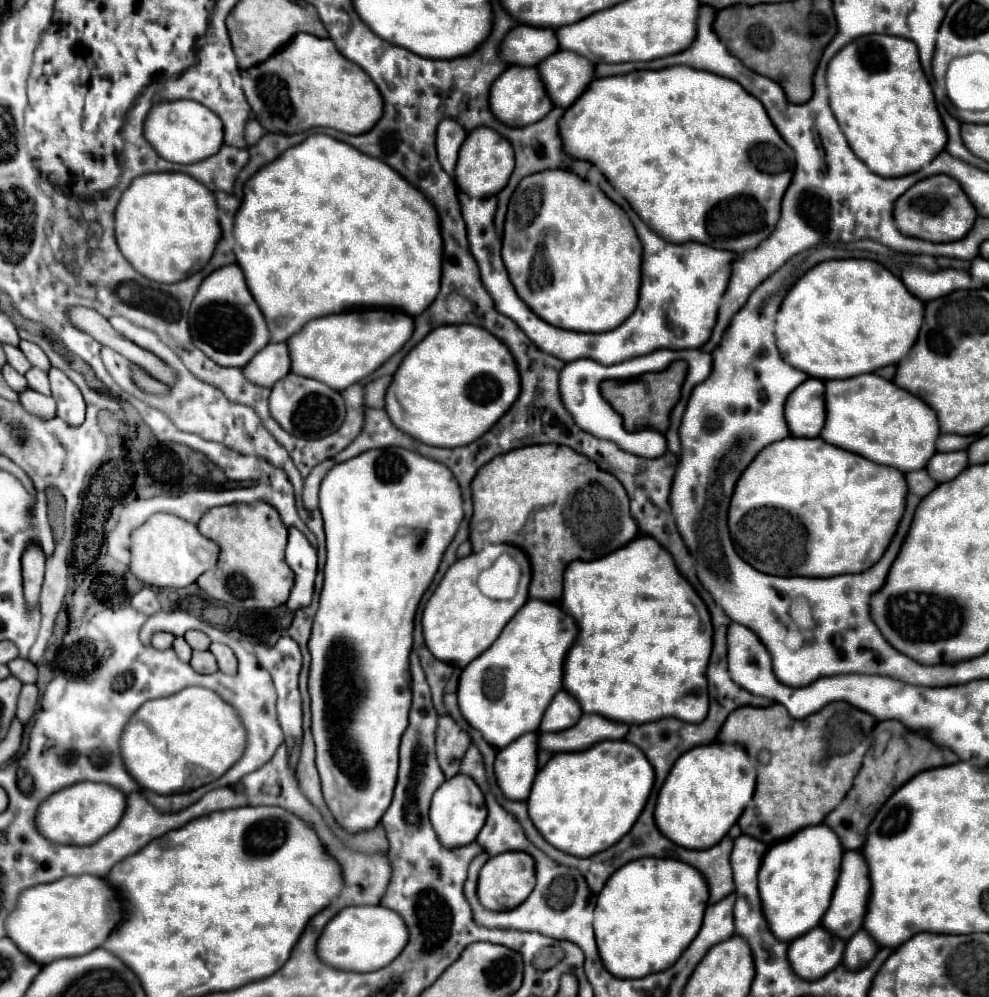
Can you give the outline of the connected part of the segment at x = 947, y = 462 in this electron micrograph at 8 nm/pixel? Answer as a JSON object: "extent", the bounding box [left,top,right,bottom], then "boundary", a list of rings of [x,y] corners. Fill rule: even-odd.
{"extent":[927,452,969,482],"boundary":[[[937,452],[929,464],[927,464],[927,472],[931,474],[933,480],[937,482],[947,482],[955,476],[959,476],[959,472],[963,472],[963,468],[969,466],[969,460],[967,460],[967,452],[947,452],[947,454],[941,454]]]}

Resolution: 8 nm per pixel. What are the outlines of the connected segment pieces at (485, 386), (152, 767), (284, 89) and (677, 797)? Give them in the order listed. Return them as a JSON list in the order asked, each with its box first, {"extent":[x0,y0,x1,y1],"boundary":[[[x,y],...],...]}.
[{"extent":[387,324,519,448],"boundary":[[[473,324],[431,330],[401,362],[387,390],[387,414],[405,434],[441,448],[467,446],[487,432],[519,396],[519,370],[509,348]]]},{"extent":[121,686,245,794],"boundary":[[[189,686],[181,692],[145,702],[125,726],[121,756],[131,776],[157,794],[189,792],[223,776],[245,752],[245,728],[239,712],[217,692]]]},{"extent":[241,34,383,134],"boundary":[[[297,34],[269,60],[241,70],[247,102],[267,132],[297,134],[315,126],[329,126],[347,134],[369,132],[383,116],[383,98],[363,68],[337,50],[329,38]]]},{"extent":[655,742,755,850],"boundary":[[[711,742],[679,756],[673,764],[655,808],[655,822],[675,844],[689,850],[703,850],[727,836],[755,792],[755,770],[751,756],[739,744]]]}]

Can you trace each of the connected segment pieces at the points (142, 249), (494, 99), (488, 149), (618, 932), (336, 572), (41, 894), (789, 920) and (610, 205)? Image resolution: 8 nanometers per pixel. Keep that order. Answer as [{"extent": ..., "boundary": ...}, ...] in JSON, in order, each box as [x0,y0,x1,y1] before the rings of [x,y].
[{"extent":[115,172,221,282],"boundary":[[[183,172],[143,174],[123,192],[115,210],[117,244],[137,272],[155,282],[179,282],[199,272],[221,240],[215,194]]]},{"extent":[491,68,553,126],"boundary":[[[507,68],[491,86],[491,110],[507,126],[527,126],[545,118],[553,108],[553,102],[539,78],[539,68]]]},{"extent":[455,128,515,198],"boundary":[[[475,128],[467,134],[467,140],[459,150],[459,160],[455,166],[455,182],[463,192],[469,192],[475,198],[487,198],[499,194],[507,186],[513,168],[515,168],[515,152],[511,148],[511,142],[491,128]]]},{"extent":[595,858,707,978],"boundary":[[[639,858],[621,866],[605,884],[595,908],[595,938],[605,968],[619,978],[645,978],[663,972],[677,962],[703,924],[707,908],[707,884],[689,864],[671,858]]]},{"extent":[309,448,463,832],"boundary":[[[383,448],[383,450],[367,450],[347,462],[341,462],[329,470],[321,484],[319,492],[319,508],[325,520],[325,534],[327,534],[327,566],[325,566],[325,584],[319,598],[319,610],[313,622],[313,632],[309,638],[309,652],[311,652],[311,670],[309,670],[309,694],[311,694],[311,712],[313,712],[313,738],[317,746],[317,770],[321,776],[321,788],[329,810],[333,812],[335,820],[349,832],[371,830],[385,810],[391,804],[393,788],[397,782],[397,768],[399,768],[399,742],[407,728],[407,716],[411,708],[411,672],[409,672],[409,652],[413,646],[413,620],[417,614],[417,606],[433,582],[433,576],[441,564],[443,552],[451,544],[453,536],[459,530],[459,522],[463,520],[463,496],[461,488],[451,476],[451,470],[427,456],[411,452],[407,448]]]},{"extent":[7,874,123,964],"boundary":[[[83,874],[65,876],[51,884],[23,890],[15,912],[7,918],[7,934],[17,948],[39,964],[49,964],[63,956],[81,956],[103,946],[107,936],[123,918],[123,910],[113,910],[113,888],[105,878]]]},{"extent":[759,824,843,942],"boundary":[[[825,824],[803,828],[769,848],[759,870],[759,894],[765,918],[779,940],[791,942],[821,924],[841,872],[841,860],[843,846]]]},{"extent":[503,172,641,332],"boundary":[[[575,172],[531,174],[511,196],[503,232],[503,262],[519,298],[557,328],[575,332],[617,328],[639,300],[641,252],[625,210]]]}]

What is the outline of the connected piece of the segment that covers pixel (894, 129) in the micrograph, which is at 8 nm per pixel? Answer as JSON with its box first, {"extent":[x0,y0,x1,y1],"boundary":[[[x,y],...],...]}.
{"extent":[827,34,947,178],"boundary":[[[871,34],[857,38],[855,42],[847,44],[841,52],[837,52],[837,56],[829,62],[827,88],[831,110],[839,126],[843,128],[849,146],[875,174],[885,178],[913,174],[945,150],[947,130],[937,112],[931,84],[921,70],[915,42],[887,34]]]}

